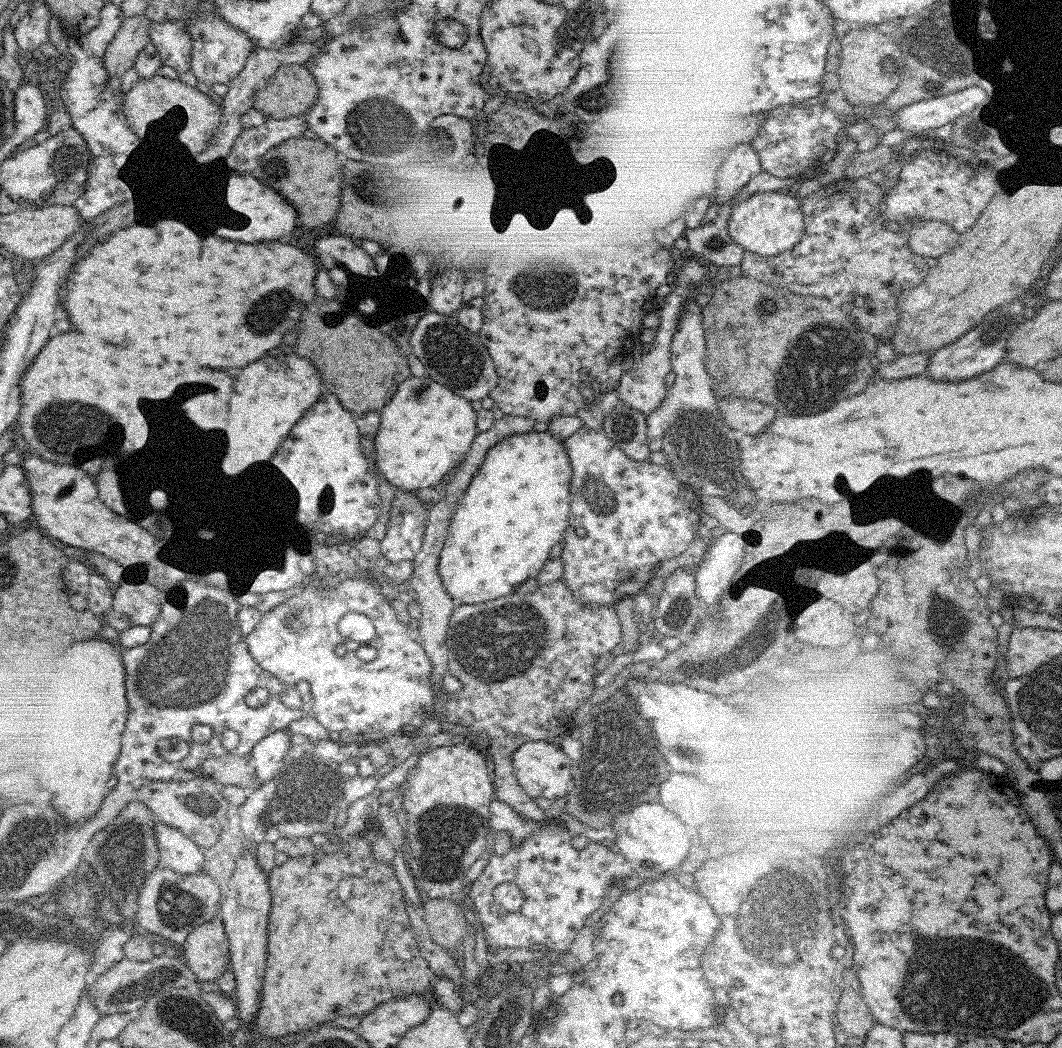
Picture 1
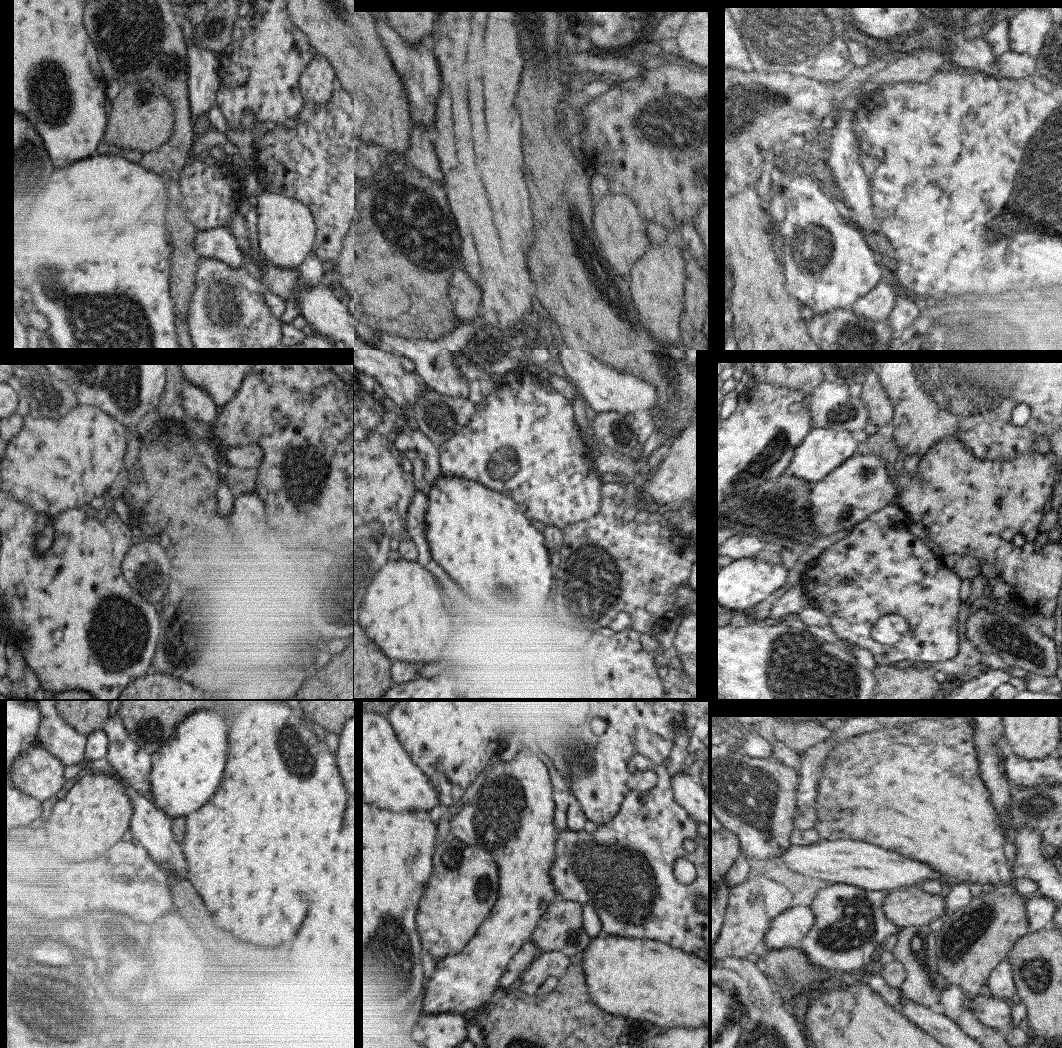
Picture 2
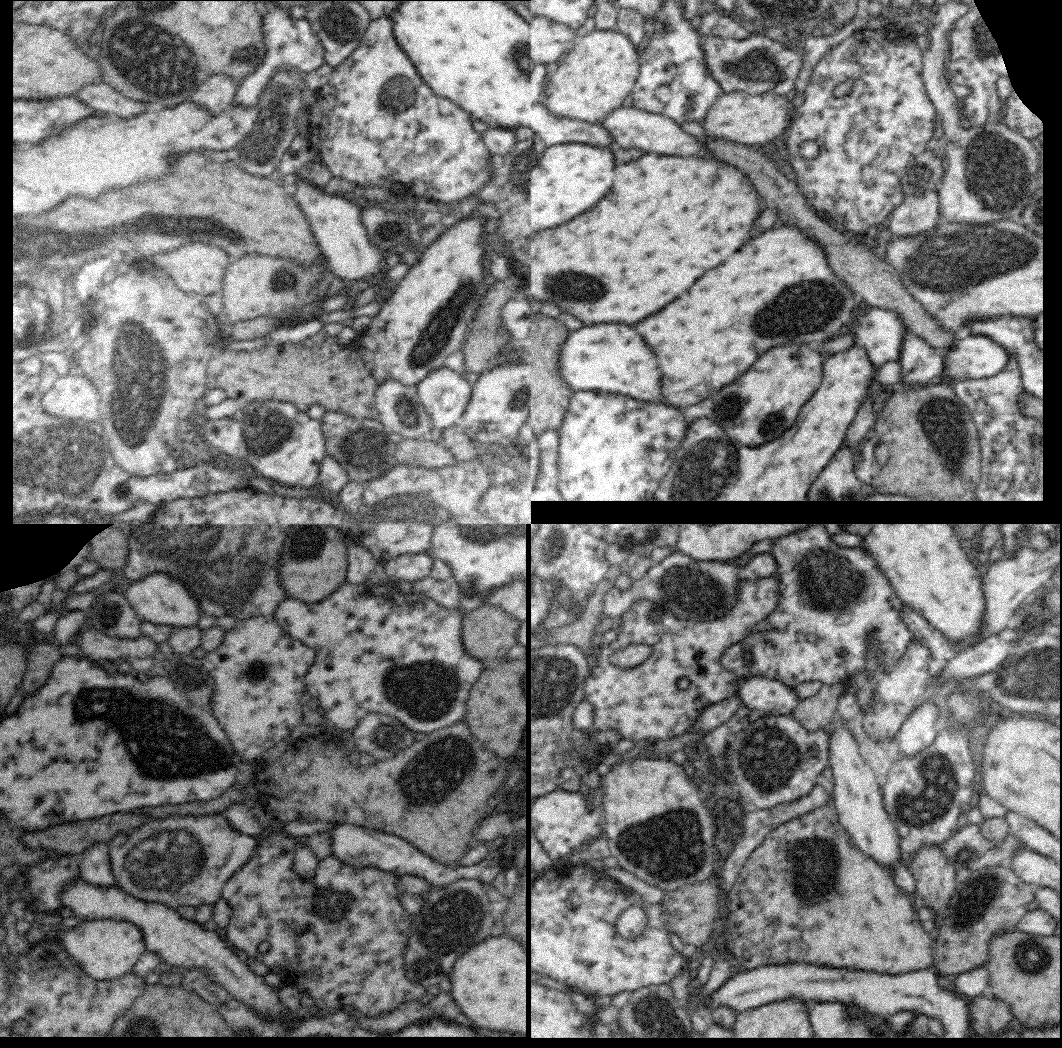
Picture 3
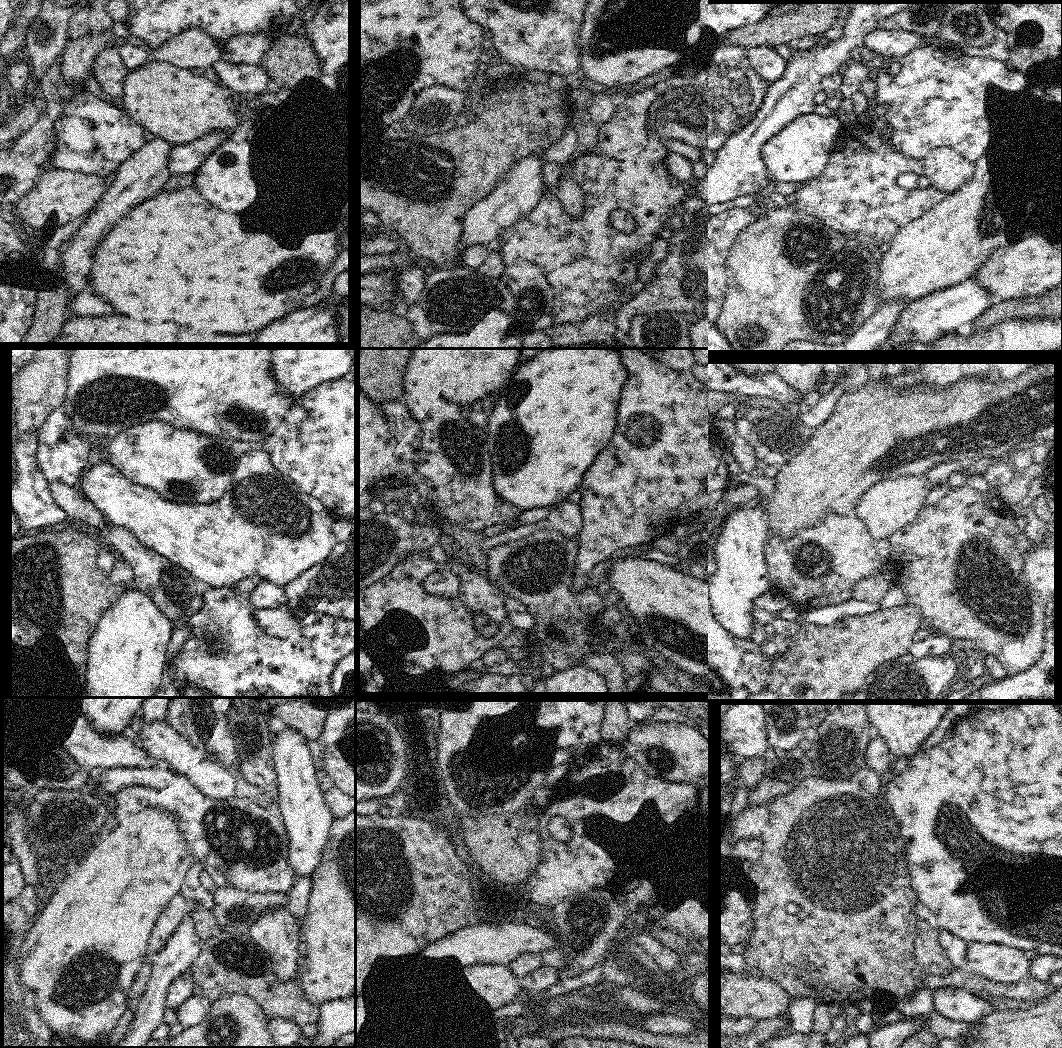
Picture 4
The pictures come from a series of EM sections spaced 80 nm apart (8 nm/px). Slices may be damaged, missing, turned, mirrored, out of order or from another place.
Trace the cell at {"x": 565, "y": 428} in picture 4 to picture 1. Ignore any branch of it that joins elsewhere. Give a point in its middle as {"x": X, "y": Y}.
{"x": 519, "y": 505}

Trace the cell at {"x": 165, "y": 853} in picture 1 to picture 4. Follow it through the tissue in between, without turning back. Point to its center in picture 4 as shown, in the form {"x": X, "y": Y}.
{"x": 214, "y": 781}

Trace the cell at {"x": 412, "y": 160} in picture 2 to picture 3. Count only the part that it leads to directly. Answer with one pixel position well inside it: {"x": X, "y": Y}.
{"x": 100, "y": 96}

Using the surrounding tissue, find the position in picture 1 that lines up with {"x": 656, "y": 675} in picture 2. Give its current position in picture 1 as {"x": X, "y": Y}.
{"x": 405, "y": 733}

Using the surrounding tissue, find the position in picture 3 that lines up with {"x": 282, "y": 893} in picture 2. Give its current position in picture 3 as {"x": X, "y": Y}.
{"x": 719, "y": 229}

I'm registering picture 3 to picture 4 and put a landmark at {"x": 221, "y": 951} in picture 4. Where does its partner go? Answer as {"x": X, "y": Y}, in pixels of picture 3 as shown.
{"x": 991, "y": 880}

